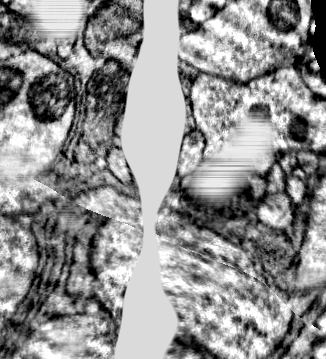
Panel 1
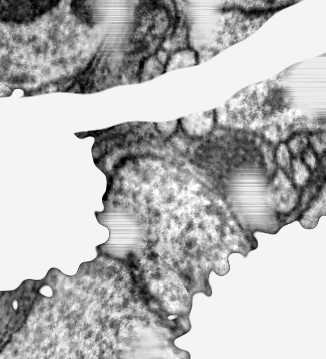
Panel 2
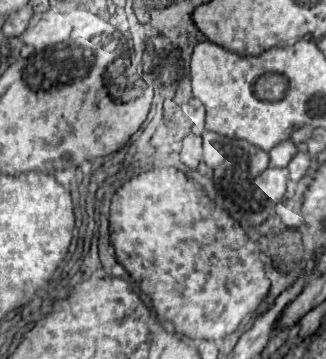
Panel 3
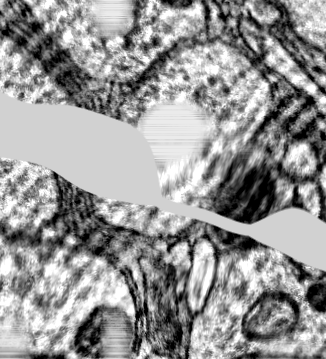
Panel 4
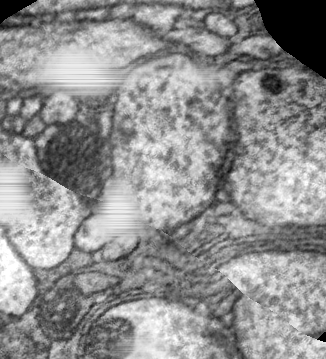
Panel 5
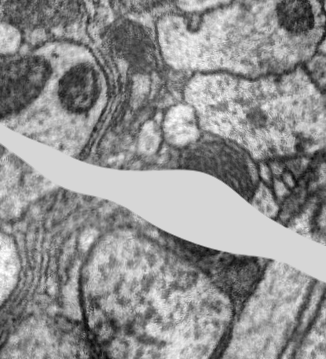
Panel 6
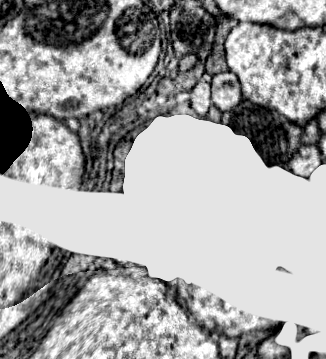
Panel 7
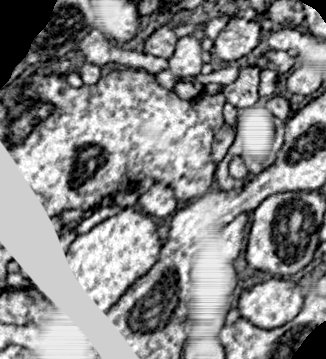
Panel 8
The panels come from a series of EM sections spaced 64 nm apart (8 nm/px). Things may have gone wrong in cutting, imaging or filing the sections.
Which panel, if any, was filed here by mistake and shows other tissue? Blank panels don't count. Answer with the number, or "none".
8

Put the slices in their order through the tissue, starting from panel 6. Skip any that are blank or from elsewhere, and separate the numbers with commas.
6, 2, 5, 7, 1, 3, 4

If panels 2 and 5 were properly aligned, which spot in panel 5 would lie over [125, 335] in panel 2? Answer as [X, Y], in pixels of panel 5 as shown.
[279, 123]

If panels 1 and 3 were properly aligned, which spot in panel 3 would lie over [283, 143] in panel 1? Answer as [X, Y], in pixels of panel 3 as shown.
[295, 118]

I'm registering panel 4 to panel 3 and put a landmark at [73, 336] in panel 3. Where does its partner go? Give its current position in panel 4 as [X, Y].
[80, 32]

